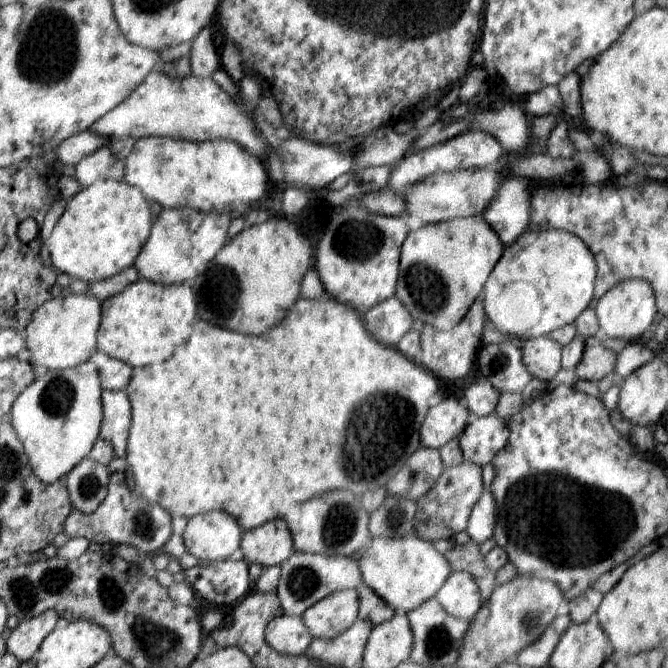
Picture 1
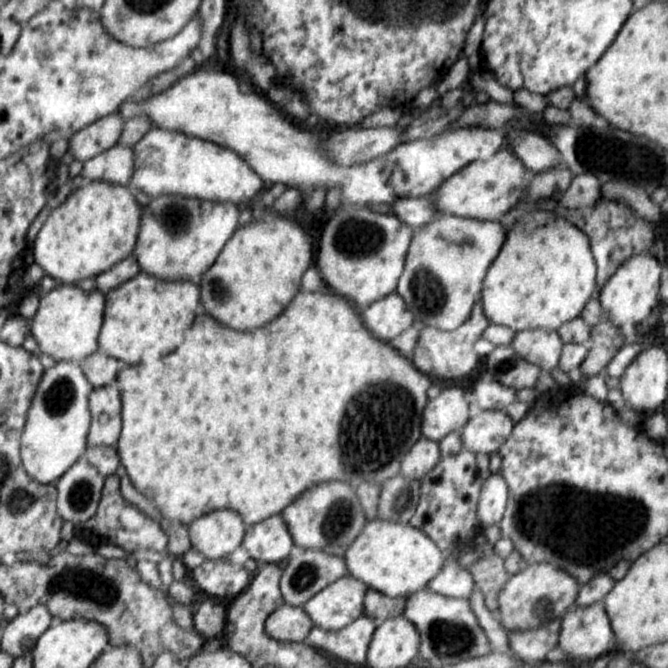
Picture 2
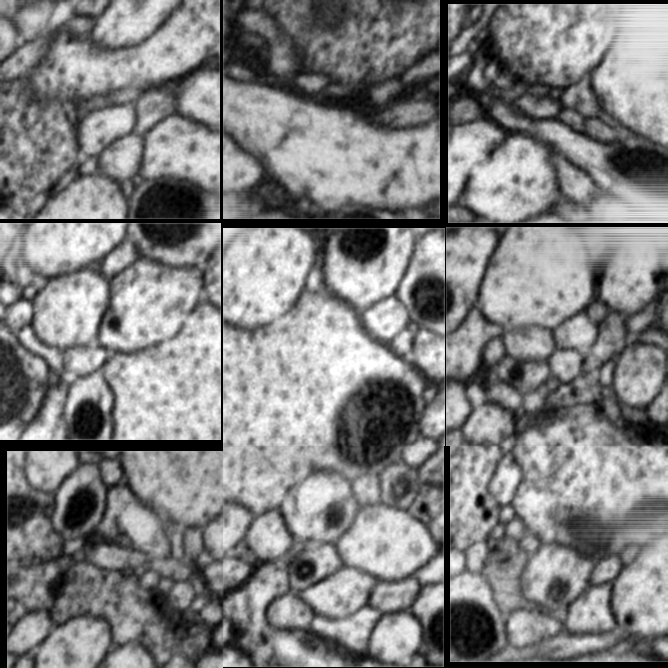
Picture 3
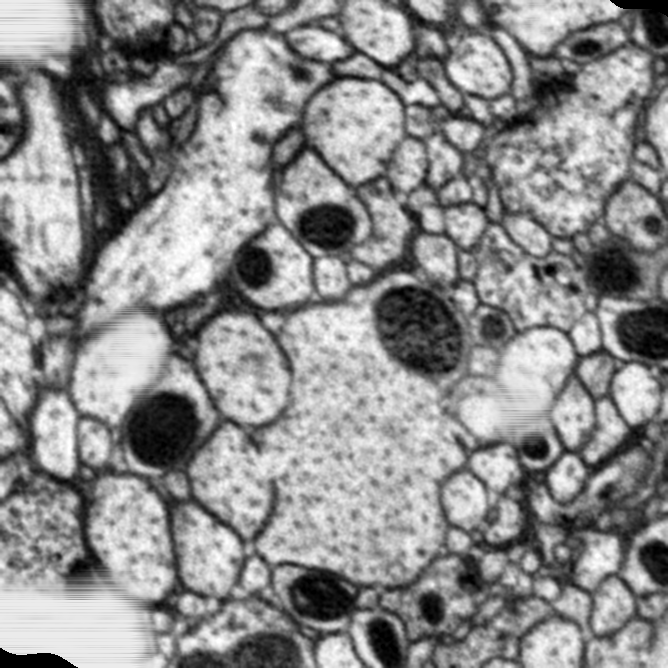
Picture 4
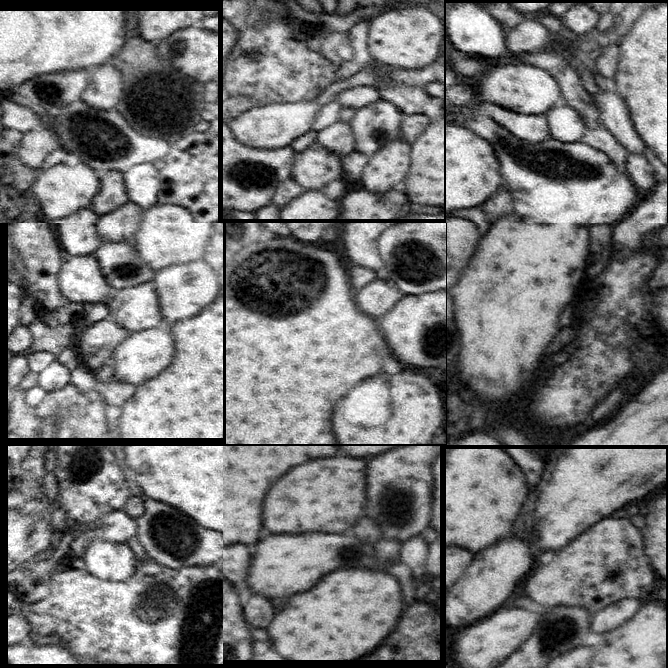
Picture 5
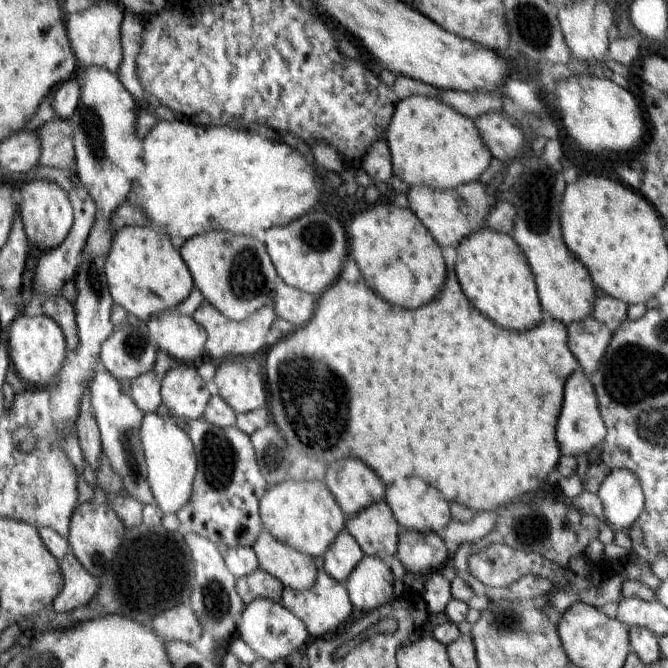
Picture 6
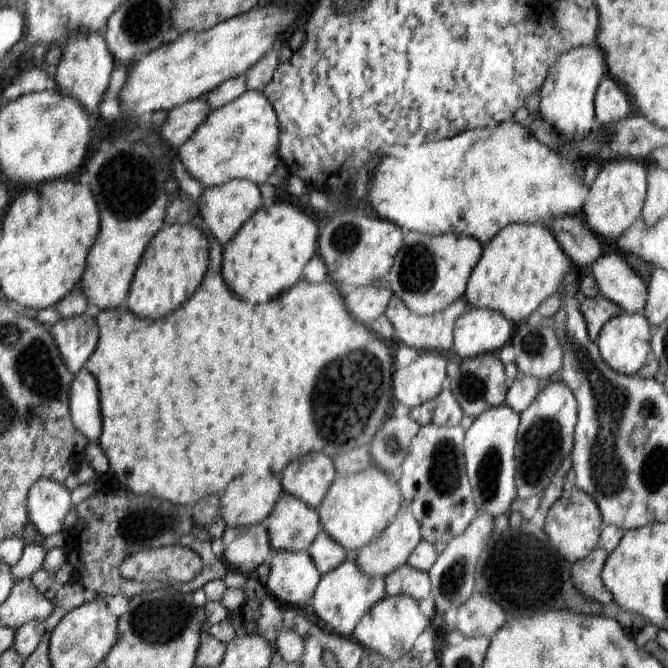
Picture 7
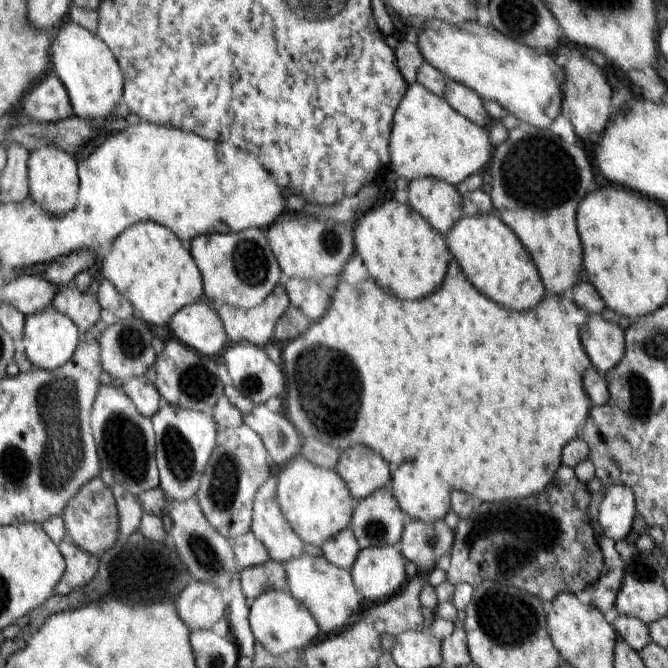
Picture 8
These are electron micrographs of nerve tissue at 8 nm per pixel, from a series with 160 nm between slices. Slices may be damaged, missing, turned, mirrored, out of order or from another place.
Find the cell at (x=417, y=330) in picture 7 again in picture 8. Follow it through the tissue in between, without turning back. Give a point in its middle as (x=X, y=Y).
(x=257, y=326)

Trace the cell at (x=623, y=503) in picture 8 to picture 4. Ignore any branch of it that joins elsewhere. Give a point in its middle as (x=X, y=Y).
(x=337, y=661)

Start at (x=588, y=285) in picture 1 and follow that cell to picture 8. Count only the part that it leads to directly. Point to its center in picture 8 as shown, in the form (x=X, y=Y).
(x=147, y=264)

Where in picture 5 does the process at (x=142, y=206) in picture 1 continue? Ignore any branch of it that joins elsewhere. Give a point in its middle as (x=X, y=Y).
(x=350, y=612)

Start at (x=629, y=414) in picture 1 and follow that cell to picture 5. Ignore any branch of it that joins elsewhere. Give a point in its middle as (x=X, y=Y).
(x=410, y=39)

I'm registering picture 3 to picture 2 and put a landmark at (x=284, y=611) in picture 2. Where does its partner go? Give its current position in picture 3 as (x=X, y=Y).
(x=282, y=609)

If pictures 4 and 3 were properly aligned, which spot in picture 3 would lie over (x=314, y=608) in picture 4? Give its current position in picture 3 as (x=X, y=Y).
(x=72, y=420)

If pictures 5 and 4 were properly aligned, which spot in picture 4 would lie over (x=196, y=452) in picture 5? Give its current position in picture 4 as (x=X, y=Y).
(x=360, y=522)

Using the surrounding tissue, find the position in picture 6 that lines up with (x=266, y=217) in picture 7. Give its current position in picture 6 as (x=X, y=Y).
(x=401, y=217)

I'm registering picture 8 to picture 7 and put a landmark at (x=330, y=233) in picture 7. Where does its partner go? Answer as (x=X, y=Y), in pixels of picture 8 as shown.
(x=337, y=233)

